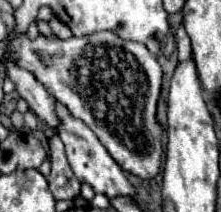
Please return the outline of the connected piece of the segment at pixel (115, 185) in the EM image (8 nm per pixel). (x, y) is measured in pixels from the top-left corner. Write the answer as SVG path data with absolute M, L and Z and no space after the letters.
M55 102L55 114L59 118L59 128L57 128L57 134L59 138L63 140L65 144L65 150L67 150L67 160L75 172L75 176L81 180L81 182L87 182L95 188L95 192L101 192L105 196L133 196L133 186L129 184L129 180L125 178L125 172L121 170L121 166L109 156L109 152L105 150L105 146L97 140L97 136L91 132L91 128L75 118L67 108L65 104L61 102Z

